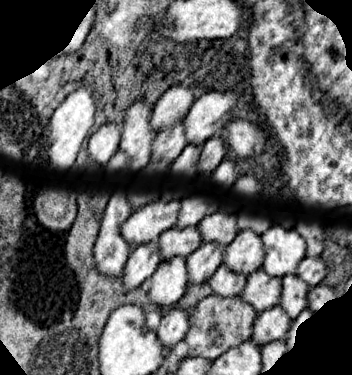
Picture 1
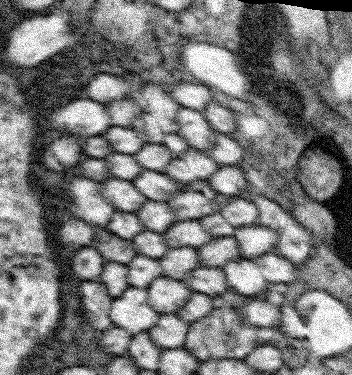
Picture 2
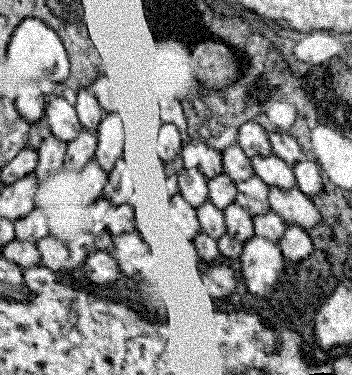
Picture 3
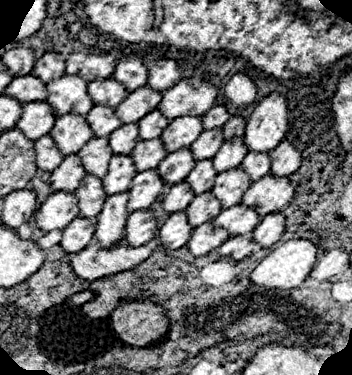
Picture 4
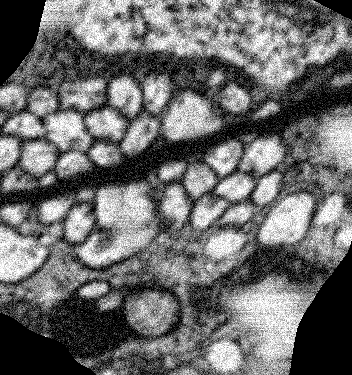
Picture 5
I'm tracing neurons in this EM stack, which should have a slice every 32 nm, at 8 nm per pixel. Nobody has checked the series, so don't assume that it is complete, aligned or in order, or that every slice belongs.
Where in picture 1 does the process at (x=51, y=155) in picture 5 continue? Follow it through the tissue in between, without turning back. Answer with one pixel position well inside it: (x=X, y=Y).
(x=260, y=290)

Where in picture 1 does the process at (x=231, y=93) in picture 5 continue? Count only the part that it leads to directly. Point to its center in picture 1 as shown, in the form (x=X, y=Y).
(x=242, y=137)

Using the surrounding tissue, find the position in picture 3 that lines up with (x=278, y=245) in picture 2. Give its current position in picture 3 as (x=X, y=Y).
(x=108, y=105)

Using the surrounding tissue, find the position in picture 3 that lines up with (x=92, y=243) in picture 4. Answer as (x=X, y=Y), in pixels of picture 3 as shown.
(x=103, y=115)

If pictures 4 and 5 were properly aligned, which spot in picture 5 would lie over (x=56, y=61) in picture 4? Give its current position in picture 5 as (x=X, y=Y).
(x=48, y=97)

